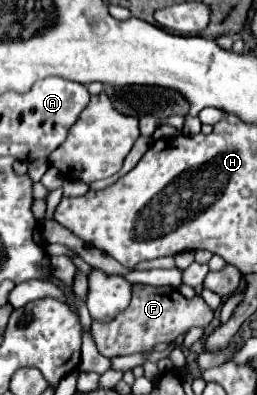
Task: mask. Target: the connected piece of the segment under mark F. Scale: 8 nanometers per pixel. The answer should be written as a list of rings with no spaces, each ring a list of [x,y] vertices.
[[[134,285],[132,301],[112,323],[92,323],[92,335],[98,351],[112,359],[118,355],[132,355],[142,351],[152,351],[158,343],[172,343],[178,335],[188,333],[190,327],[208,327],[214,313],[202,297],[192,297],[190,301],[180,295],[174,287],[148,287]]]

